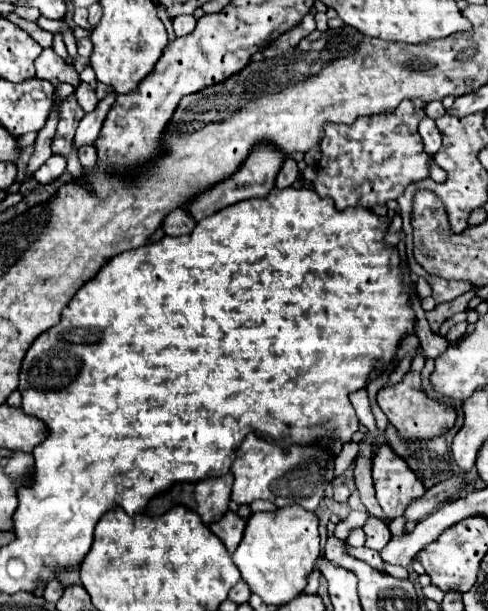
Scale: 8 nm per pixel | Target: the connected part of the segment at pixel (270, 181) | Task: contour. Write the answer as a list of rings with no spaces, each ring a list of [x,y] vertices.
[[[253,147],[251,155],[247,157],[247,163],[243,163],[243,167],[239,167],[239,171],[235,175],[231,175],[231,179],[223,179],[223,183],[215,183],[215,187],[211,187],[211,191],[205,191],[203,195],[199,195],[199,199],[191,199],[191,203],[187,203],[187,207],[183,207],[183,209],[189,211],[189,215],[195,221],[201,221],[233,203],[253,199],[253,197],[265,197],[275,187],[275,177],[279,173],[283,161],[285,161],[283,151],[275,151],[275,147]]]

